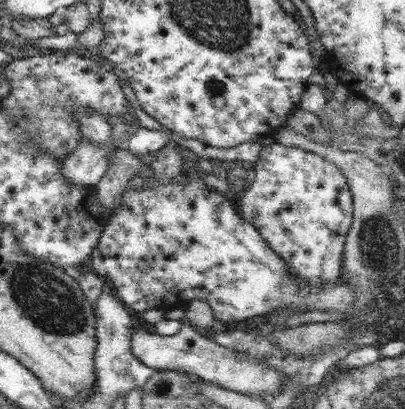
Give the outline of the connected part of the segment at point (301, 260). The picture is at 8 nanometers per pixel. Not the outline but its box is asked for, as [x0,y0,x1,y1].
[242,143,352,285]

